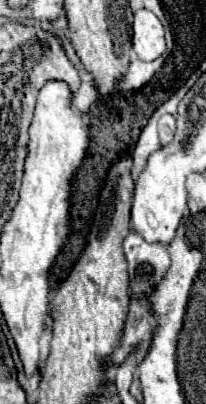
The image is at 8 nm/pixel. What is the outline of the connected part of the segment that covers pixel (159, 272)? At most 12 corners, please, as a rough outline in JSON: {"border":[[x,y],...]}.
{"border":[[136,231],[124,241],[130,297],[158,291],[170,267],[164,245]]}

